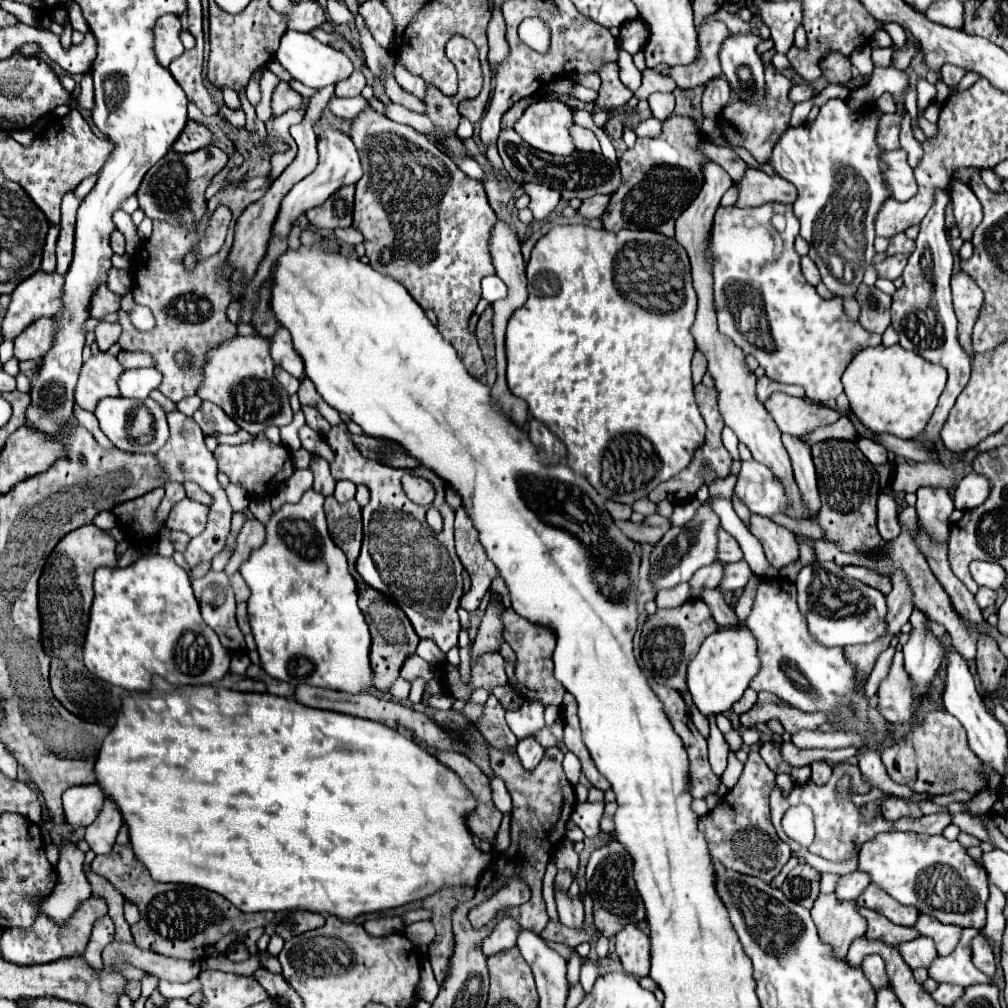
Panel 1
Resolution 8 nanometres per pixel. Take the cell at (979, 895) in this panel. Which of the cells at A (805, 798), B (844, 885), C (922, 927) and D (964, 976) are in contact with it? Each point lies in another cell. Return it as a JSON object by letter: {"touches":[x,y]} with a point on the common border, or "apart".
{"A":{"touches":[898,830]},"B":{"touches":[865,873]},"C":{"touches":[940,920]},"D":{"touches":[971,927]}}

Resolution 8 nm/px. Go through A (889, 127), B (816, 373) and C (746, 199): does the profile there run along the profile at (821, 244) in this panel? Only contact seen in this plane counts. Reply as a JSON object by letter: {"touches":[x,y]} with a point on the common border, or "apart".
{"A":{"touches":[875,135]},"B":{"touches":[797,218]},"C":{"touches":[792,185]}}

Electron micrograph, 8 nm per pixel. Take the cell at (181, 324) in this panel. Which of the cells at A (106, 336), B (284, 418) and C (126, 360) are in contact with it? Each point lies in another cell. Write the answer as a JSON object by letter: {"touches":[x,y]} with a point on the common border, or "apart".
{"A":{"touches":[120,332]},"B":{"touches":[203,360]},"C":{"touches":[141,351]}}

